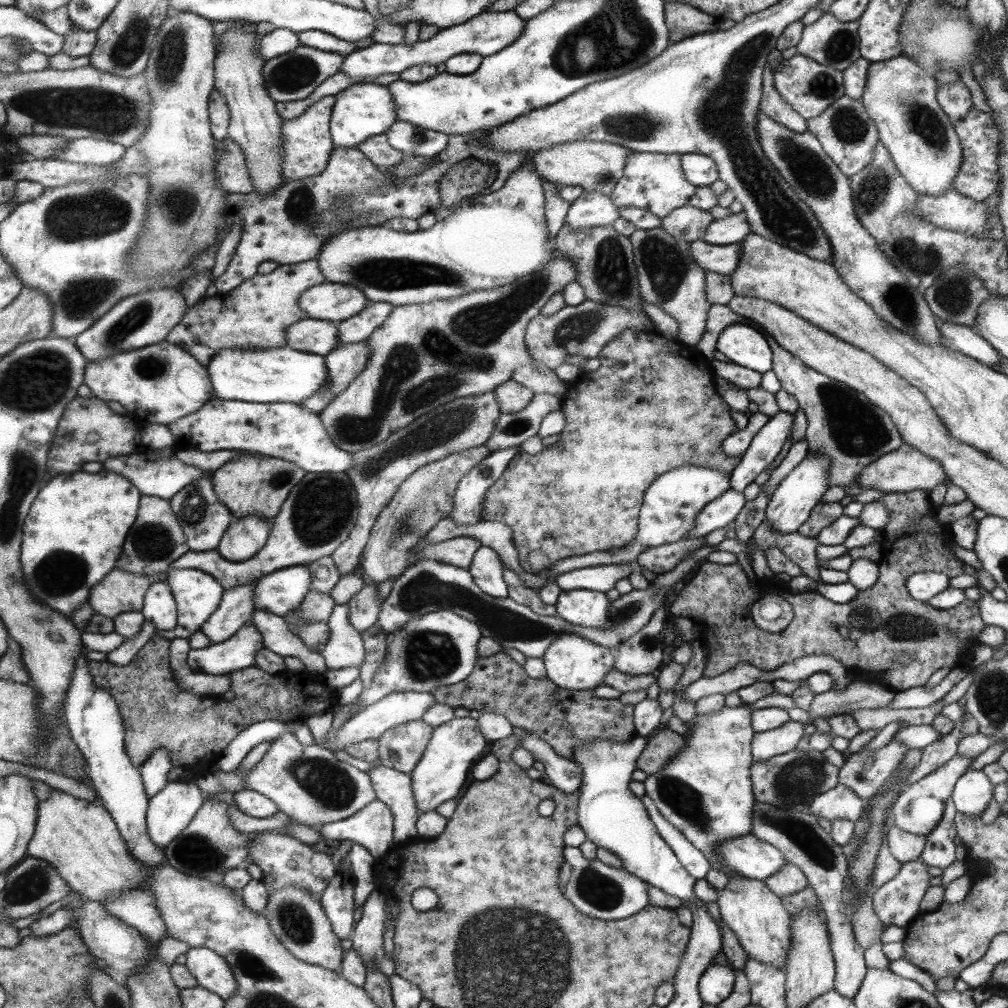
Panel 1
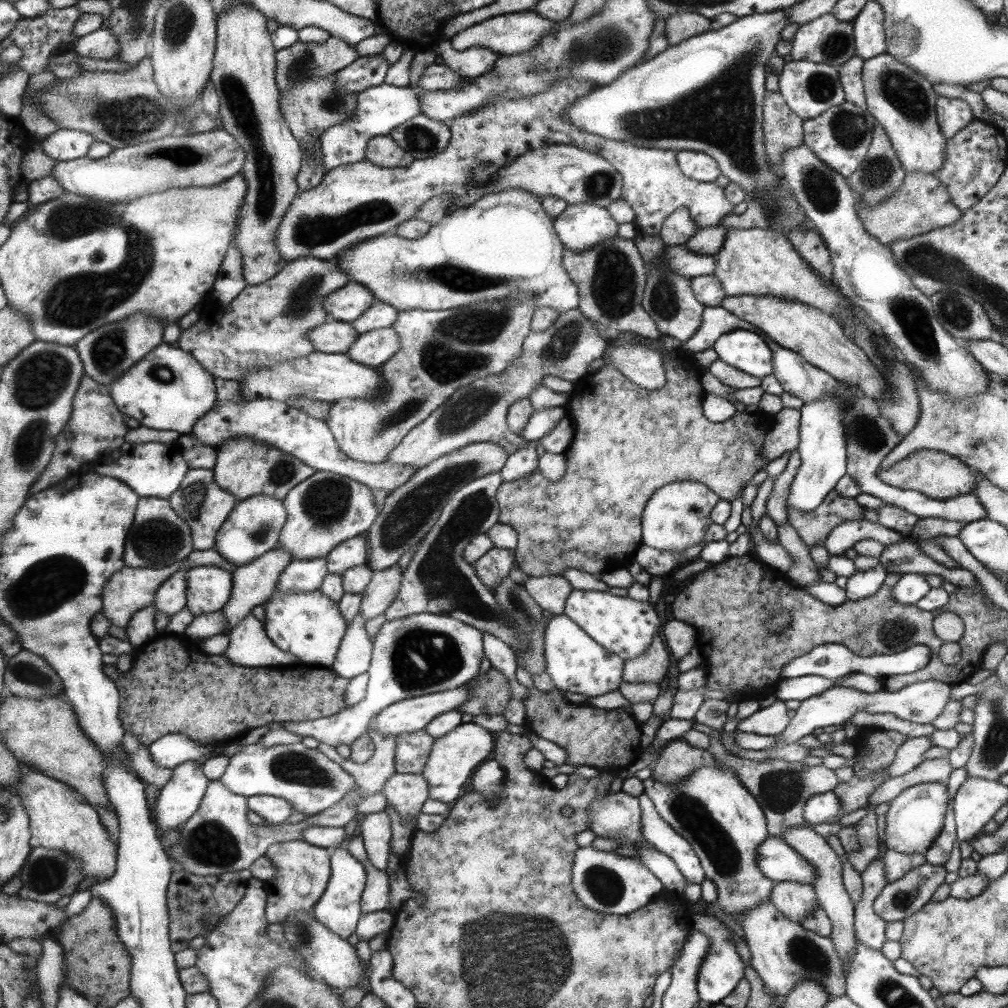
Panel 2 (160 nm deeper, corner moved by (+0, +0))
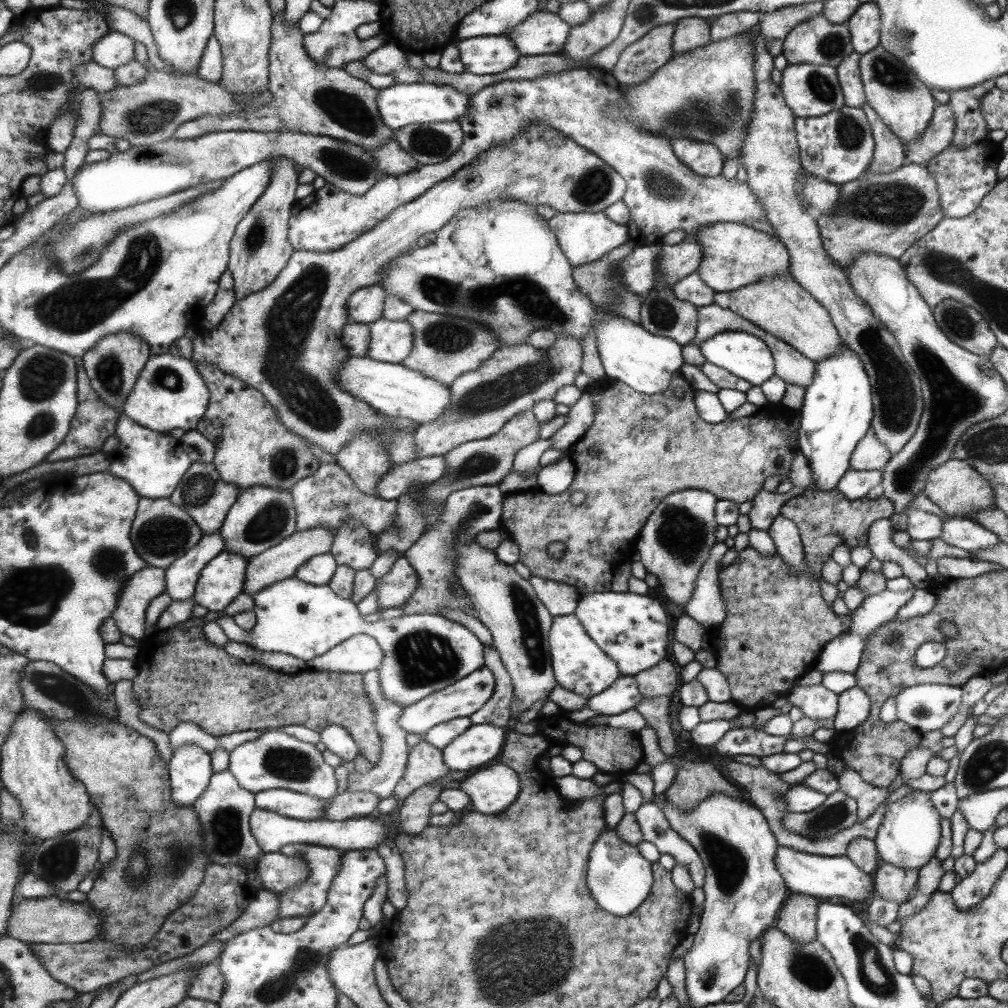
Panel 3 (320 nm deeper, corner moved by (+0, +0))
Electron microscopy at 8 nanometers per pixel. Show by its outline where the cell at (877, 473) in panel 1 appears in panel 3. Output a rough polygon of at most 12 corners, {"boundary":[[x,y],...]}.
{"boundary":[[964,460],[935,467],[922,493],[949,518],[996,504],[988,479]]}

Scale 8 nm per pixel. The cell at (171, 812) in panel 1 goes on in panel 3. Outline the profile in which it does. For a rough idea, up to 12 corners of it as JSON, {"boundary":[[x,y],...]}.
{"boundary":[[197,744],[168,762],[173,798],[195,804],[208,789],[212,757]]}

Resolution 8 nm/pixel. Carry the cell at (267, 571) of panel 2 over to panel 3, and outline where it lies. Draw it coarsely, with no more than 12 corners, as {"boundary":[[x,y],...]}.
{"boundary":[[327,528],[293,532],[250,557],[245,594],[290,579],[309,559],[329,553]]}

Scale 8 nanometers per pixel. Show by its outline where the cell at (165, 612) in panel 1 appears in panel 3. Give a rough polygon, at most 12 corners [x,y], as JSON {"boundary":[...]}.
{"boundary":[[219,530],[203,534],[166,570],[175,601],[196,595],[200,572],[222,551]]}

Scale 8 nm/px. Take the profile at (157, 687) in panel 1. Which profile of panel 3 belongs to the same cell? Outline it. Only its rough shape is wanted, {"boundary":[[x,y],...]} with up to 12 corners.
{"boundary":[[143,642],[134,693],[166,733],[339,724],[377,764],[362,674],[295,674],[207,642]]}

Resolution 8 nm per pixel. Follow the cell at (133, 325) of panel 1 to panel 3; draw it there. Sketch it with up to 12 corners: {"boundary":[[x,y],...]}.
{"boundary":[[135,332],[106,336],[83,356],[96,393],[124,412],[152,358]]}

